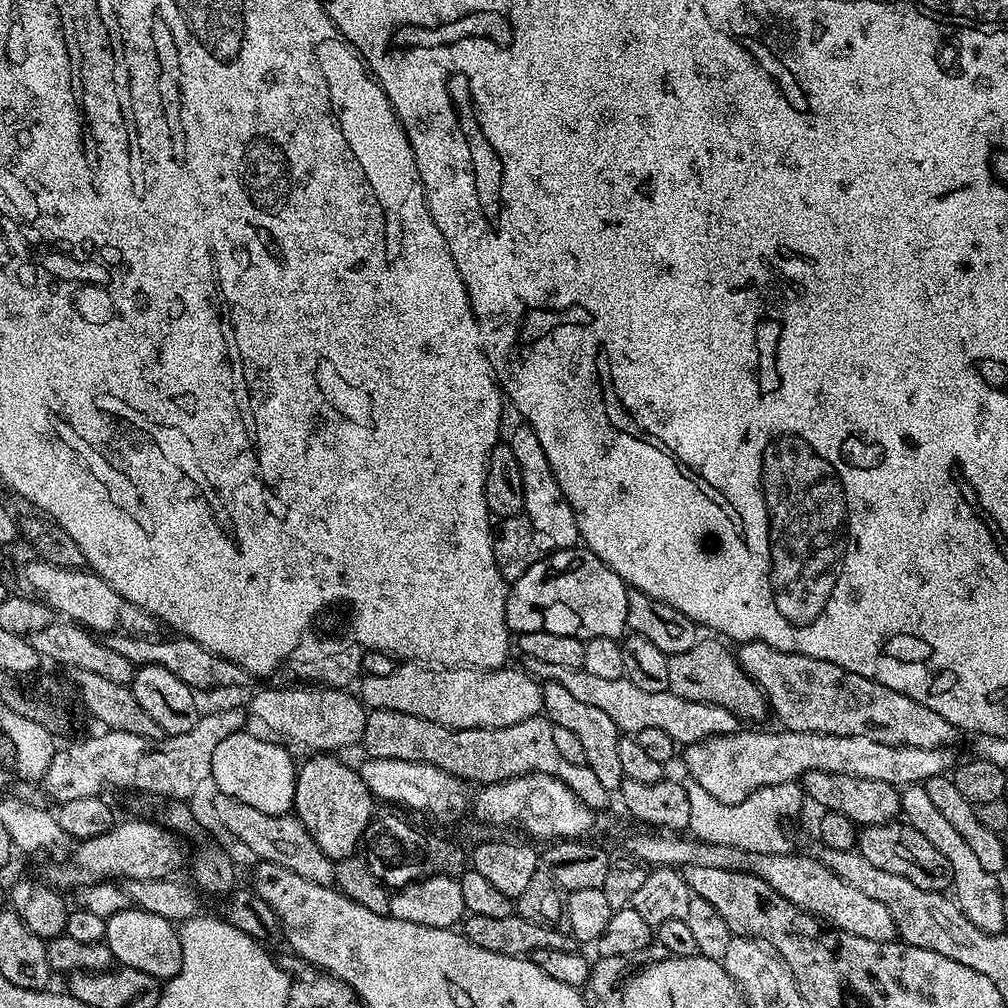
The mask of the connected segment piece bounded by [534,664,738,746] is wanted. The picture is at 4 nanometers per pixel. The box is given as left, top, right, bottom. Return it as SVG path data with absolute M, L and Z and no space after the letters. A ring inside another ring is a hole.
M536 664L534 672L541 681L561 684L566 690L570 690L570 694L574 694L578 702L604 711L610 722L614 722L614 726L624 734L635 734L647 728L663 730L665 734L670 734L670 738L674 738L677 746L687 746L711 736L725 736L738 728L736 716L717 704L690 702L669 691L650 694L650 690L641 690L629 680L601 678L595 674L586 674L584 668Z

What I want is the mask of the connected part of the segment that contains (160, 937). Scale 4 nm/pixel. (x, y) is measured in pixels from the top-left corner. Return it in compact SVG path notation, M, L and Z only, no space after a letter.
M130 906L107 920L103 943L112 951L112 959L117 965L134 970L142 970L154 979L167 982L180 973L182 966L182 942L177 925L158 914L144 912Z

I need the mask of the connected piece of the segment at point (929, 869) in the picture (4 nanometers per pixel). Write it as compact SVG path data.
M907 822L861 827L858 832L858 850L862 858L867 858L873 866L878 866L878 870L898 874L898 878L906 878L922 890L944 892L952 887L952 871L950 862L946 862L946 854L940 853L934 842L922 838L922 834L918 834L918 830L914 830Z

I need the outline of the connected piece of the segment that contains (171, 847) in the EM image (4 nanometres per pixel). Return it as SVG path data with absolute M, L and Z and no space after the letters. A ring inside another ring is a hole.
M128 818L128 821L117 823L116 827L111 828L106 834L102 834L98 838L90 838L89 840L81 840L71 849L70 858L63 862L52 862L48 868L47 883L54 888L61 890L75 890L84 888L87 884L99 884L104 881L112 882L121 876L124 882L133 880L166 880L169 879L180 867L185 867L186 852L184 856L184 848L181 837L175 832L169 832L160 827L159 824L150 820L141 820L139 818Z

